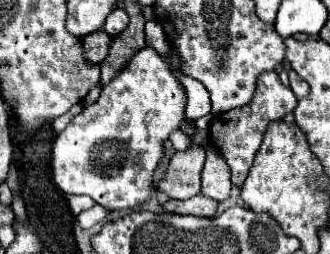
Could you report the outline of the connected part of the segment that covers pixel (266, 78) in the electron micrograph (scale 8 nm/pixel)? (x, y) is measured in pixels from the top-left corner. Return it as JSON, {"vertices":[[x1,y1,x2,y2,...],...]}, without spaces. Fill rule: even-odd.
{"vertices":[[268,71,268,73,262,73,258,77,256,93,254,93,254,97,252,97,252,101,248,105,212,117,210,129,208,129,210,143,220,151,220,155,230,165,232,183,236,187,242,187,242,181,246,181,246,177,250,173,250,165,254,163,256,151,262,145,262,137,264,137,268,125,274,123,274,121,282,121,288,113,292,113,296,109,296,105,298,105,298,99,292,93,292,89,282,85,282,81,276,75,276,71]]}

